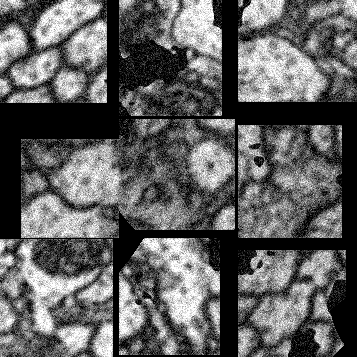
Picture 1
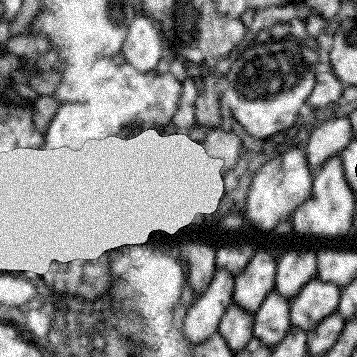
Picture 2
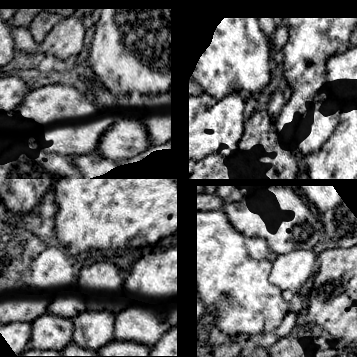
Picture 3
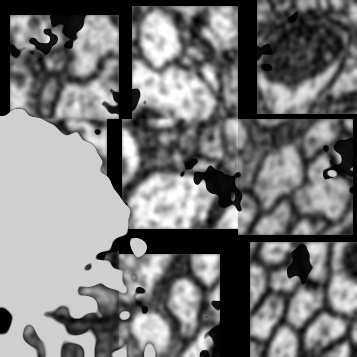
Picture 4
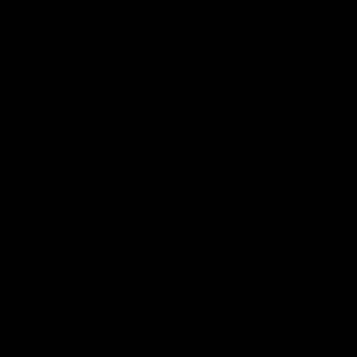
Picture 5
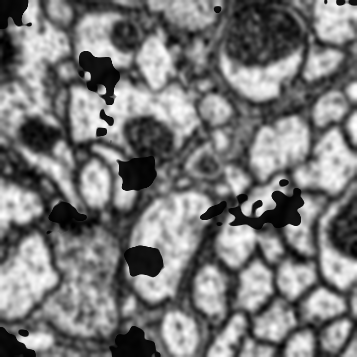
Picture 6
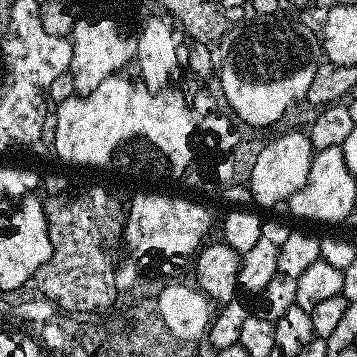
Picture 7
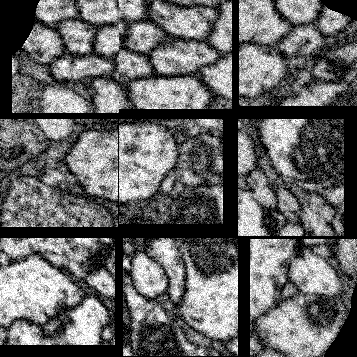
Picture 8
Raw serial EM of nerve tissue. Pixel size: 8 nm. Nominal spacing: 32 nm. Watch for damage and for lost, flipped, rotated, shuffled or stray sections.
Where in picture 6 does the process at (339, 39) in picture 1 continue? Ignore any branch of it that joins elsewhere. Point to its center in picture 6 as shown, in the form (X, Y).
(204, 164)

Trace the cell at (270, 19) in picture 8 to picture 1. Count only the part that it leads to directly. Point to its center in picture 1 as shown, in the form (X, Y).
(286, 315)

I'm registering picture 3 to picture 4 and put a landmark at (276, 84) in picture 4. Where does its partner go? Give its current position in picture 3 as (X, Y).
(115, 28)

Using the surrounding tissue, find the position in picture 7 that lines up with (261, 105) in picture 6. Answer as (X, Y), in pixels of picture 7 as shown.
(263, 130)

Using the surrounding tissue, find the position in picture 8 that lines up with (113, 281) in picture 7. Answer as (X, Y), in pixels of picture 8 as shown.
(44, 185)

